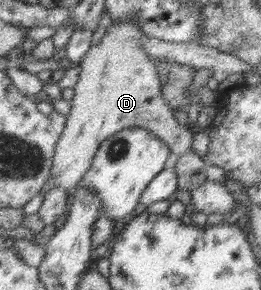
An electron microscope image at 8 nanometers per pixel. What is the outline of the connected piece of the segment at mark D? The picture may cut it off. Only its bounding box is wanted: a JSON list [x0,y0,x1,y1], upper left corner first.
[50,22,194,192]

